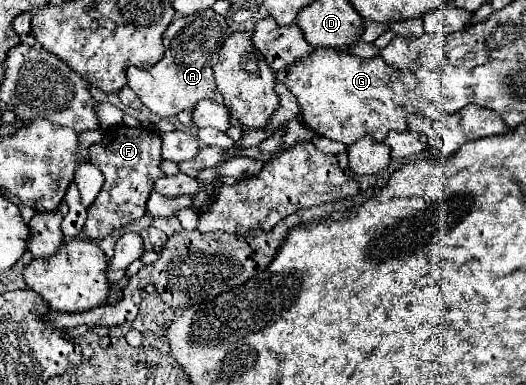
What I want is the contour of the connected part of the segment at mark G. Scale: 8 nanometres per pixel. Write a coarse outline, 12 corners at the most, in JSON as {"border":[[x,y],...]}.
{"border":[[315,48],[285,84],[315,134],[383,142],[445,116],[411,70]]}

